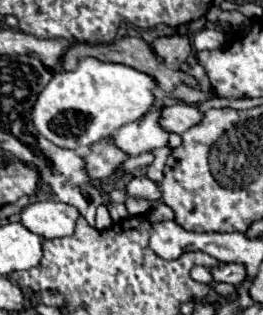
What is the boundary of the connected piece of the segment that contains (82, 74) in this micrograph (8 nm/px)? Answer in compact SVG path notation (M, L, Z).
M80 60L78 70L58 72L38 96L32 120L36 130L62 148L86 148L112 136L120 126L140 120L154 106L156 84L144 72L124 64Z

